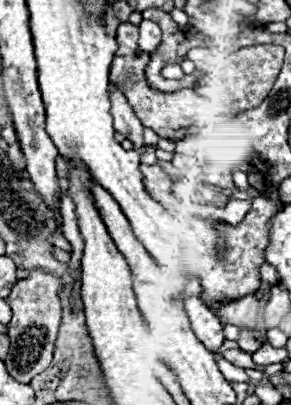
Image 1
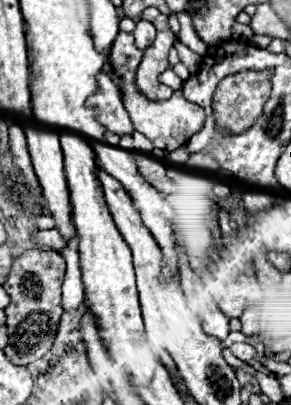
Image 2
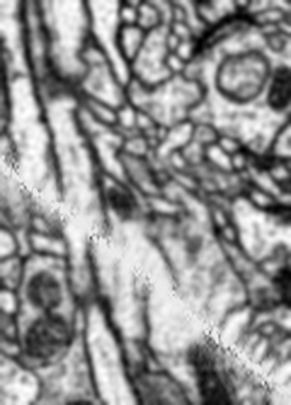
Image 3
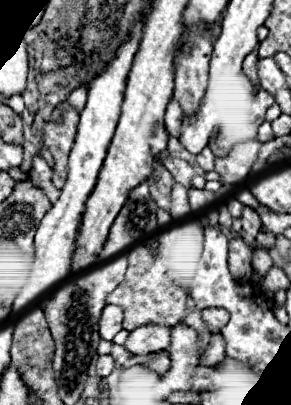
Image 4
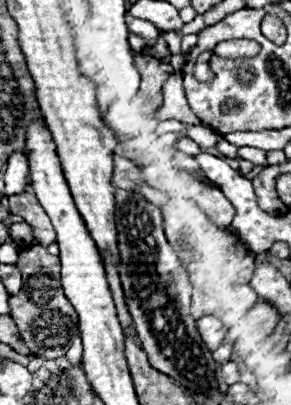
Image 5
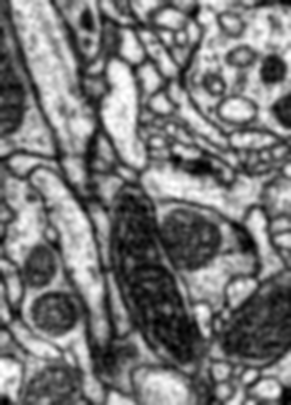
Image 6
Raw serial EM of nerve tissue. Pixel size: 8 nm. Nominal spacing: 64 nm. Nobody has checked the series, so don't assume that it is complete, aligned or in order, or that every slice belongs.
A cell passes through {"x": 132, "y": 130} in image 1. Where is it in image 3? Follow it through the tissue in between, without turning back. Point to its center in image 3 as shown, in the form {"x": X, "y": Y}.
{"x": 100, "y": 83}

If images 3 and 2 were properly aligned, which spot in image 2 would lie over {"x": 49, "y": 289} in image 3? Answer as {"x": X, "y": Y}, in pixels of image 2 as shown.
{"x": 39, "y": 282}

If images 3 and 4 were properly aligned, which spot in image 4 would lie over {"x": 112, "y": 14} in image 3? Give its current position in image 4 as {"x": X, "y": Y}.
{"x": 239, "y": 50}

